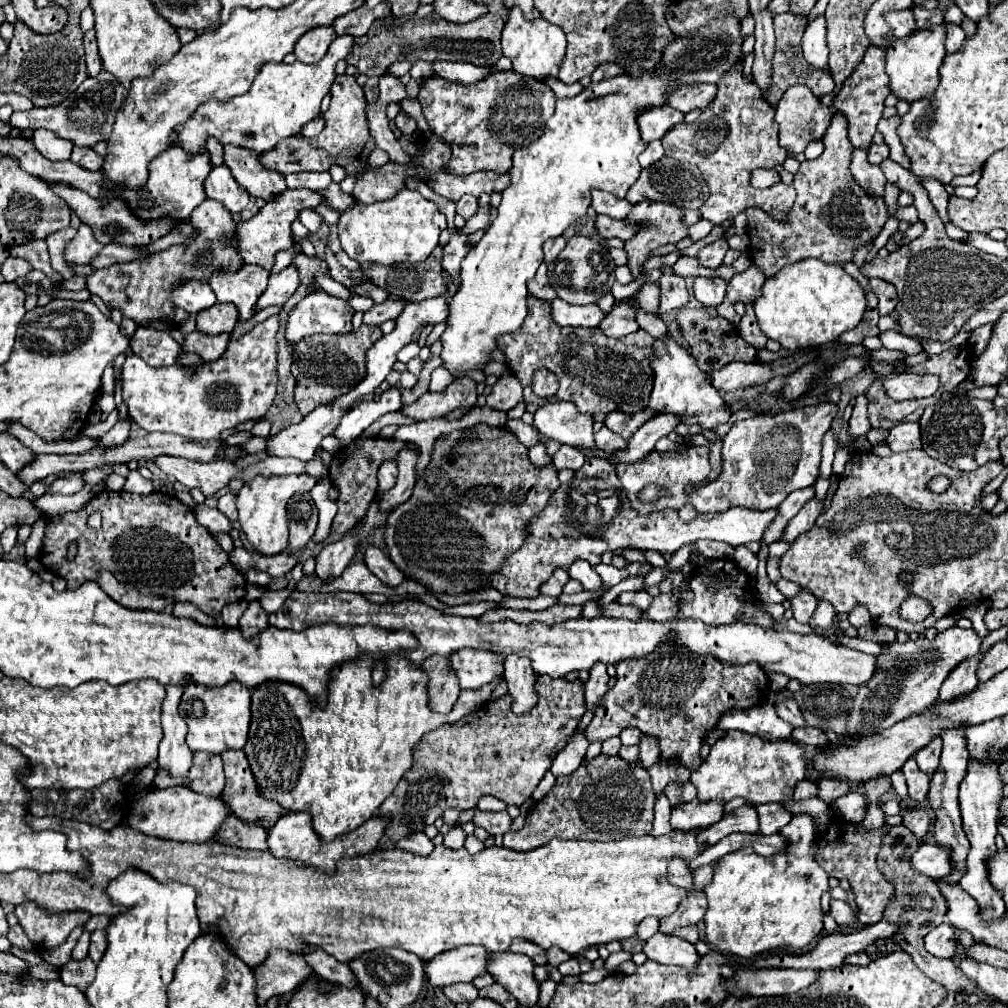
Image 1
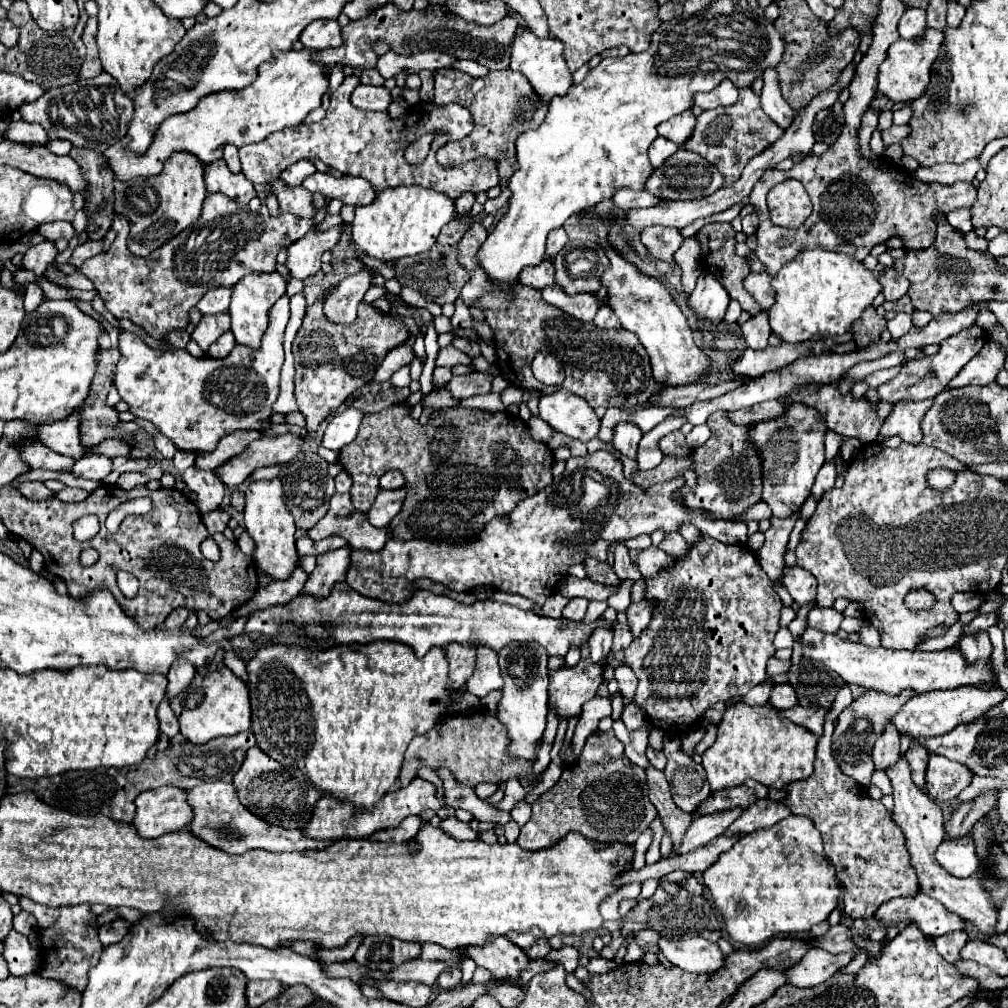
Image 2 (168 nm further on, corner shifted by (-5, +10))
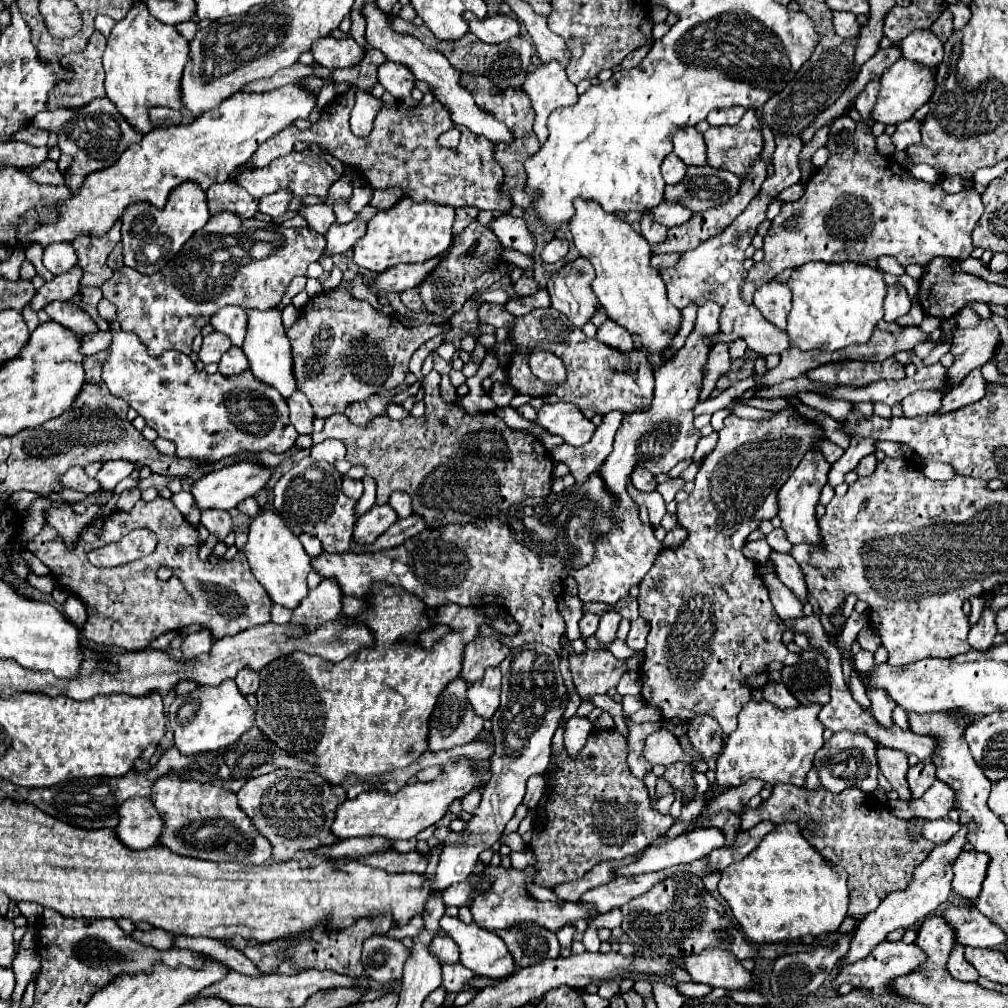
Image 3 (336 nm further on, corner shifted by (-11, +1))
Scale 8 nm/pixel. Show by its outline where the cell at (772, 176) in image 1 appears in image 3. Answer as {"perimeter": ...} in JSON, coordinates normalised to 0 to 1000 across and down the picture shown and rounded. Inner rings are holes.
{"perimeter":[[[851,122],[849,132],[847,132],[847,142],[845,142],[837,152],[833,152],[833,154],[823,154],[823,158],[819,160],[819,164],[815,164],[815,166],[810,170],[810,174],[806,174],[806,176],[802,178],[800,189],[798,189],[798,193],[796,193],[792,199],[788,199],[788,201],[778,201],[778,203],[776,203],[776,211],[766,219],[766,225],[762,227],[762,233],[758,235],[758,245],[756,245],[756,247],[758,247],[758,257],[756,257],[754,261],[750,261],[750,263],[742,269],[742,275],[740,275],[738,285],[736,285],[736,297],[738,297],[740,301],[744,301],[748,289],[750,289],[756,281],[766,279],[766,277],[768,277],[772,271],[776,271],[780,265],[790,267],[790,265],[796,265],[796,263],[802,261],[802,259],[819,259],[819,261],[849,259],[849,261],[857,261],[857,259],[861,259],[861,257],[863,257],[863,259],[869,259],[869,257],[875,255],[875,253],[883,253],[883,255],[887,255],[895,265],[901,265],[901,263],[905,263],[905,261],[923,261],[927,255],[960,257],[962,251],[964,251],[964,247],[966,247],[966,245],[964,245],[964,227],[966,227],[966,223],[970,221],[974,209],[976,209],[976,203],[974,203],[974,197],[972,197],[972,193],[970,193],[968,189],[952,189],[952,191],[942,193],[942,191],[938,191],[931,182],[929,182],[929,184],[923,184],[923,182],[919,182],[919,180],[913,180],[913,178],[905,176],[905,172],[903,172],[901,168],[895,170],[885,158],[879,158],[877,154],[873,154],[873,152],[869,150],[869,142],[867,142],[867,134],[865,134],[863,126]],[[782,215],[792,215],[792,217],[790,217],[790,223],[782,225],[782,223],[780,223]]]}

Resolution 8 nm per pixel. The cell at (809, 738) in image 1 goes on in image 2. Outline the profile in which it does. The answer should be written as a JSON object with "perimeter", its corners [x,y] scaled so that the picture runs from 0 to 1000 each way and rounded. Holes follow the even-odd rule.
{"perimeter":[[[869,764],[864,771],[864,779],[872,781],[876,789],[885,789],[885,778],[878,765]]]}

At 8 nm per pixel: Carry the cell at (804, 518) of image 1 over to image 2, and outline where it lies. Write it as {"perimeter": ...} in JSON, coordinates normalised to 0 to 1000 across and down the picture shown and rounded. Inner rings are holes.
{"perimeter":[[[827,456],[817,460],[810,472],[810,478],[806,482],[806,494],[808,496],[813,496],[821,486],[827,484],[827,476],[829,476],[829,464],[827,464]]]}

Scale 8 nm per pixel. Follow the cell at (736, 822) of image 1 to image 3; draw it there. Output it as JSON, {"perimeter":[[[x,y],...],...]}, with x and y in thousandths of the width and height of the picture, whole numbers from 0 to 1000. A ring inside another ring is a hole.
{"perimeter":[[[696,820],[688,822],[685,826],[673,828],[669,832],[663,832],[661,836],[641,840],[635,848],[635,852],[629,852],[623,860],[617,860],[611,864],[613,870],[629,870],[637,866],[647,866],[655,862],[663,862],[669,858],[681,858],[690,852],[696,852],[704,848],[704,844],[718,838],[718,828],[712,822]]]}

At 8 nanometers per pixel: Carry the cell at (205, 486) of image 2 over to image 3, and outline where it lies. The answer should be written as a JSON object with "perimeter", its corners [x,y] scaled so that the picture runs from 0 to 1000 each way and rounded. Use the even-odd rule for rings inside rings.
{"perimeter":[[[206,505],[200,507],[200,517],[198,517],[210,531],[216,533],[216,537],[222,537],[230,529],[230,515],[226,507],[218,505]]]}

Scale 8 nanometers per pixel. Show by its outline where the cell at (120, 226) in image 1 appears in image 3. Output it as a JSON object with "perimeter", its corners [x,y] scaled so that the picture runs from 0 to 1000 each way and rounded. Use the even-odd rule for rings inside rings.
{"perimeter":[[[46,158],[44,162],[36,164],[36,166],[28,166],[24,168],[28,176],[32,176],[36,182],[50,182],[50,184],[63,184],[65,174],[58,168],[58,164],[50,158]]]}

